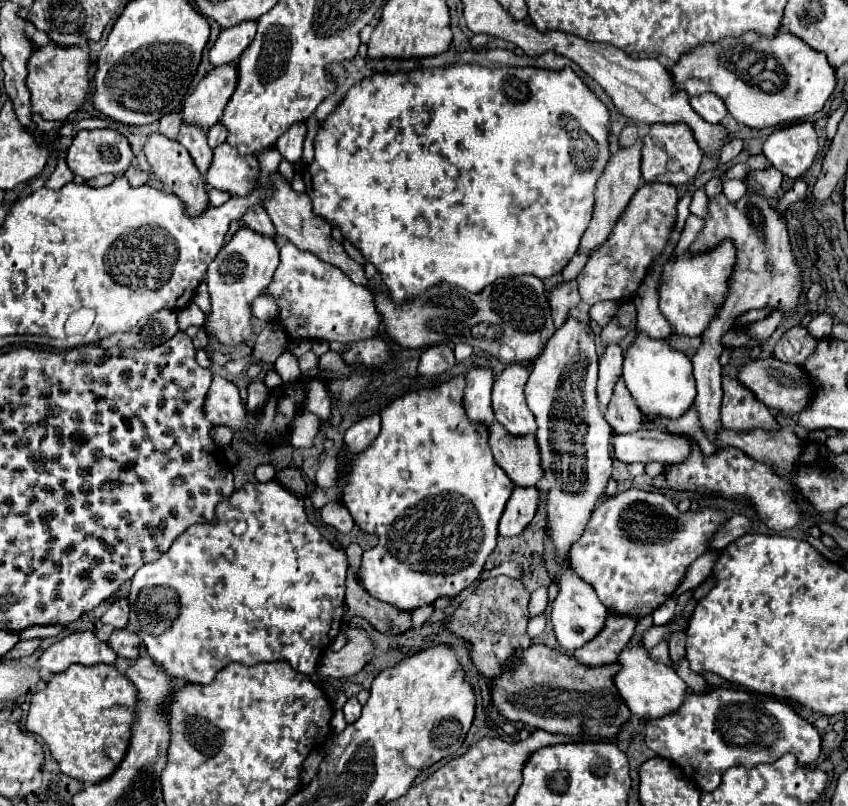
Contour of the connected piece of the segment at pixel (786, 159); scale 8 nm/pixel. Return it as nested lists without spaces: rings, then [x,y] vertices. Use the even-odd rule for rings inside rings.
[[[802,121],[776,129],[764,143],[766,159],[786,177],[802,177],[818,153],[818,137],[812,123]]]

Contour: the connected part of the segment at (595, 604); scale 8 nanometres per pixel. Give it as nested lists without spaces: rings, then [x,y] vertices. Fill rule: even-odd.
[[[570,565],[564,567],[564,571],[558,579],[558,587],[560,587],[560,593],[552,603],[552,625],[554,625],[554,633],[556,633],[560,647],[566,653],[574,653],[578,647],[586,645],[590,639],[594,639],[600,633],[600,629],[606,623],[608,609],[604,609],[602,601],[594,593],[594,589],[590,589],[590,585],[584,585],[584,581],[580,581],[570,571]]]

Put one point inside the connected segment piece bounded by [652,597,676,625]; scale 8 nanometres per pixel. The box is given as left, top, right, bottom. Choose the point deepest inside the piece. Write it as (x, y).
(665, 611)

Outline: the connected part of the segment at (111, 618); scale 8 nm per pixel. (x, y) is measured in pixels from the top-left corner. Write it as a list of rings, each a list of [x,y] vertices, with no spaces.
[[[118,599],[118,601],[114,601],[114,605],[106,611],[106,615],[102,617],[102,623],[112,625],[114,629],[126,627],[126,623],[128,623],[128,613],[130,613],[130,603],[128,603],[128,599]]]

